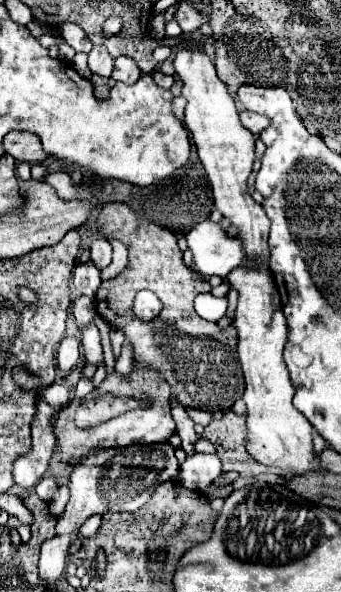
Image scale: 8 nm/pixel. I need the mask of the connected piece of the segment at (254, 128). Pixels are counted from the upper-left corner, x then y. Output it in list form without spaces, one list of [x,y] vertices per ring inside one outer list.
[[[242,111],[240,113],[240,121],[252,133],[260,133],[270,125],[270,119],[266,119],[266,117],[258,115],[258,113],[250,113],[250,111]]]

